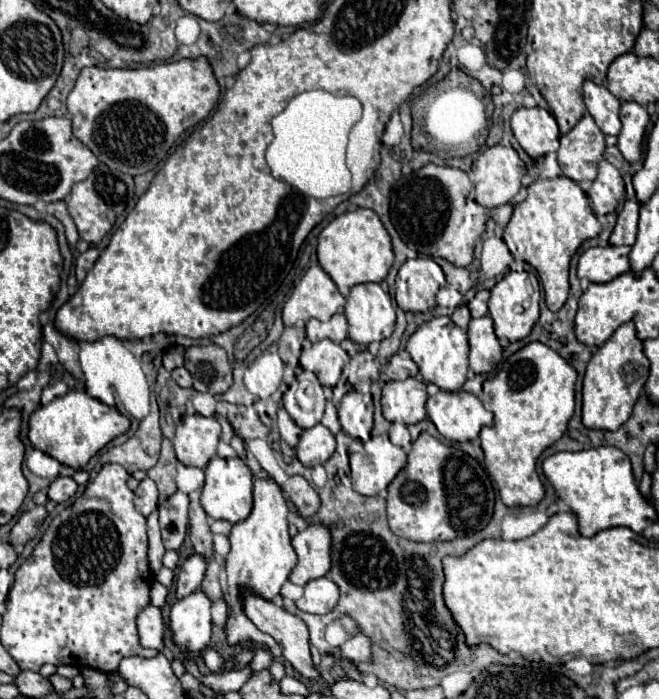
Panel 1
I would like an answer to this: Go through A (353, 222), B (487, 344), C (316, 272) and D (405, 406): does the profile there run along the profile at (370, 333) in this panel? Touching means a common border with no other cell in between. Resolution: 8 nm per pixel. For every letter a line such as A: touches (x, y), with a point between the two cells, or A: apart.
A: touches (362, 282)
B: apart
C: touches (345, 303)
D: apart

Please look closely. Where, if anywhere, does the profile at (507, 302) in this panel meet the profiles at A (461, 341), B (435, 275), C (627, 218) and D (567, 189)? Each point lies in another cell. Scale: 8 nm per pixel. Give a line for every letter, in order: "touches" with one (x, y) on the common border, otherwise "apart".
A: apart
B: apart
C: apart
D: touches (518, 271)

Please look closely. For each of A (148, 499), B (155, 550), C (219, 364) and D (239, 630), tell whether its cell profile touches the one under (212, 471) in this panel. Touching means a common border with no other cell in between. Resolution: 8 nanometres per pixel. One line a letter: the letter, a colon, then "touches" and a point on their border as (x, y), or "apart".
A: apart
B: apart
C: apart
D: touches (251, 507)

